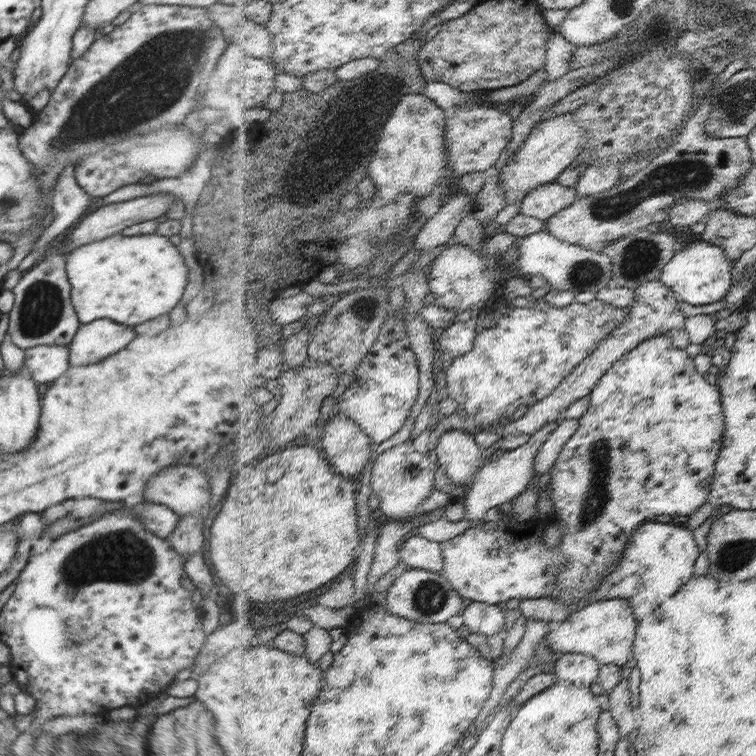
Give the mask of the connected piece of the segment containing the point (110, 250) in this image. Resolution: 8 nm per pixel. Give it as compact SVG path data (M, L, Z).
M154 232L138 236L116 233L78 246L68 254L65 269L71 285L71 303L80 324L110 318L134 327L171 312L188 284L189 269L184 264L168 237Z

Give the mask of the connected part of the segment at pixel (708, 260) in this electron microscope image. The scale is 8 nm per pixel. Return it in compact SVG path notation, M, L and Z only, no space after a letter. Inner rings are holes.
M704 241L690 243L666 266L662 280L679 298L696 306L704 306L727 296L732 282L733 260L727 258L722 247Z

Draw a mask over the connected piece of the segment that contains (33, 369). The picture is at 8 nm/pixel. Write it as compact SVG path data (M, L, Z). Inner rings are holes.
M36 345L25 349L24 368L38 384L54 382L69 369L69 345Z

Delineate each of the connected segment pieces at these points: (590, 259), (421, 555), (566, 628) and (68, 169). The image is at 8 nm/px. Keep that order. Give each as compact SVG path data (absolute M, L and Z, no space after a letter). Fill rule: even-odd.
M541 230L524 237L518 247L520 259L518 265L526 276L542 275L548 280L553 289L581 292L600 293L614 286L615 263L604 251L591 250L580 243L571 243L556 237L550 230Z
M420 534L405 542L402 558L409 568L416 567L440 574L446 570L443 543L429 540Z
M626 598L594 602L590 606L578 608L568 620L554 625L548 634L550 646L562 654L573 652L590 654L603 665L612 662L622 666L633 664L639 621L636 618L635 607Z
M74 163L65 165L62 169L51 196L54 220L44 228L42 235L32 247L32 251L39 250L48 242L52 242L54 236L60 236L66 228L70 228L74 222L78 222L82 214L92 208L96 197L92 197L82 190L82 187L77 183L74 172Z

